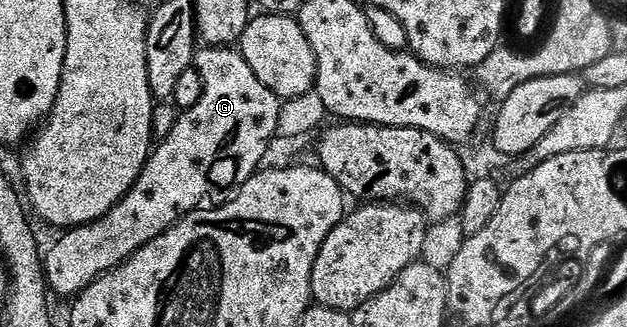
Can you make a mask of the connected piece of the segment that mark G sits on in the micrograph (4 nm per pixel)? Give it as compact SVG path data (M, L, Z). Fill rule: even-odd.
M196 48L193 68L203 80L201 99L197 99L197 107L182 110L171 134L160 145L158 142L152 148L151 156L147 158L147 166L141 171L134 187L104 217L77 229L66 230L60 236L63 238L48 253L46 250L43 272L47 275L48 290L54 296L56 293L57 296L68 299L78 297L102 273L124 265L138 249L157 239L187 214L194 213L208 203L218 202L224 195L238 190L239 186L245 184L259 169L261 155L265 155L267 144L279 131L279 116L283 110L279 97L273 95L273 91L269 91L269 87L265 87L265 83L261 83L257 75L253 75L253 67L245 63L238 48Z

